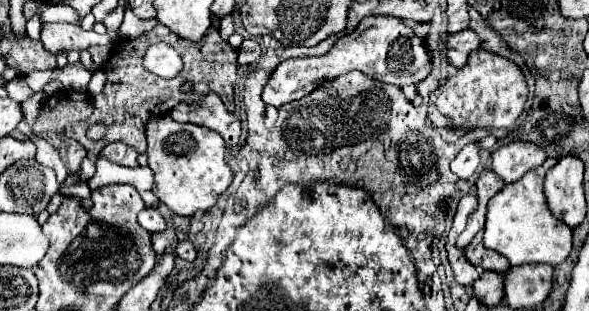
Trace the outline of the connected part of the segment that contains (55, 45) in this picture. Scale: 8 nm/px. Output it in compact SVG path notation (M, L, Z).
M45 23L41 29L43 47L53 53L69 53L69 51L87 50L92 45L111 47L118 41L117 33L98 34L83 31L79 25L69 23Z

